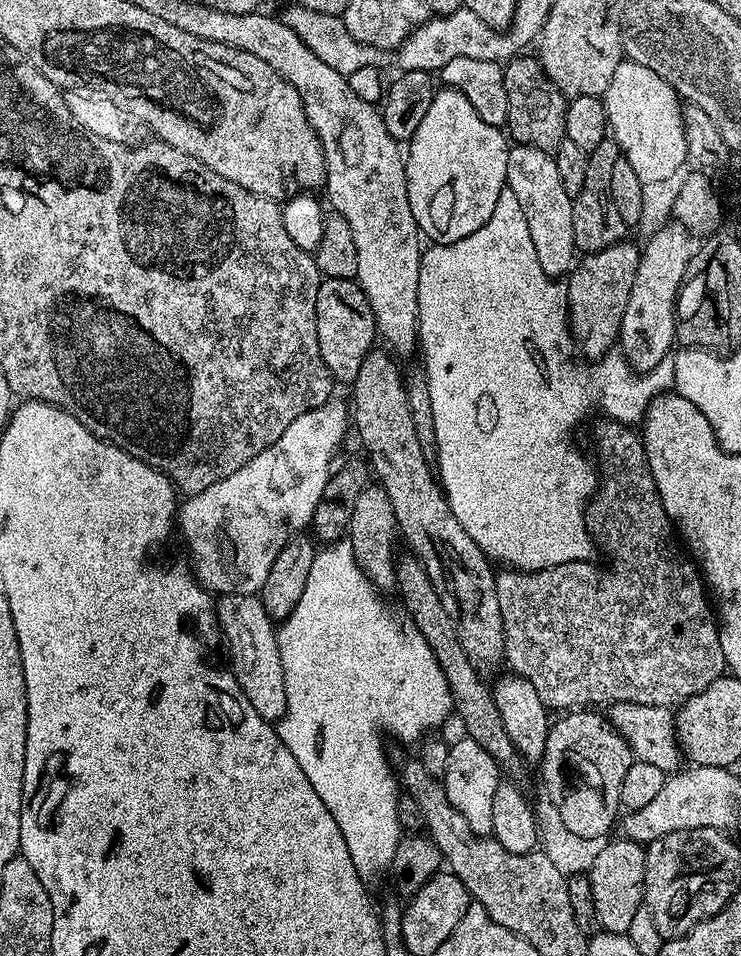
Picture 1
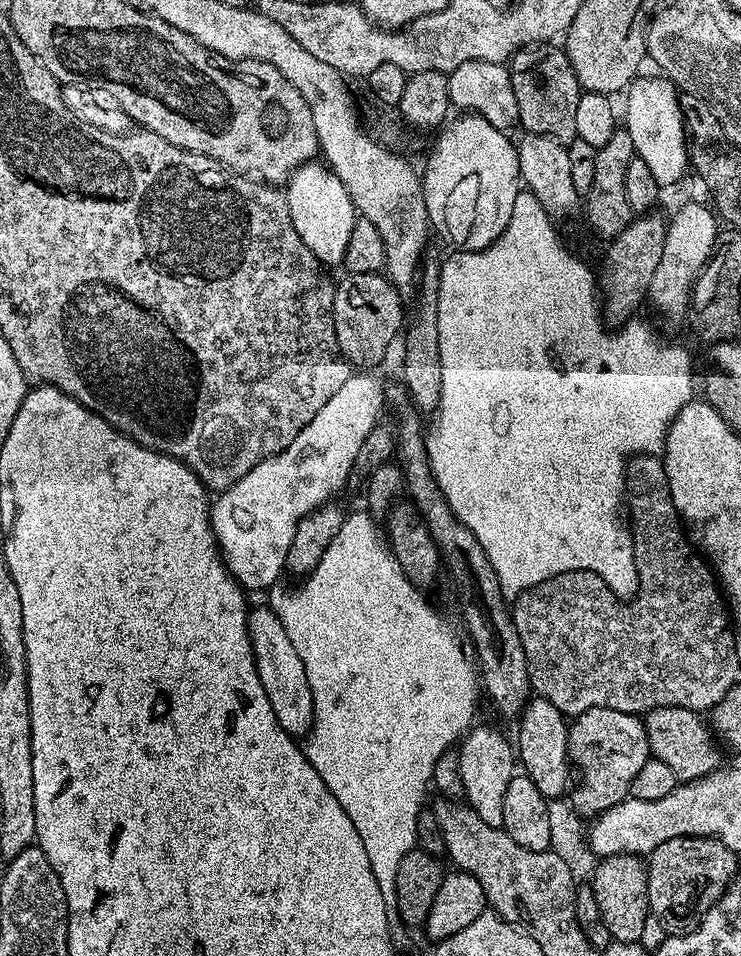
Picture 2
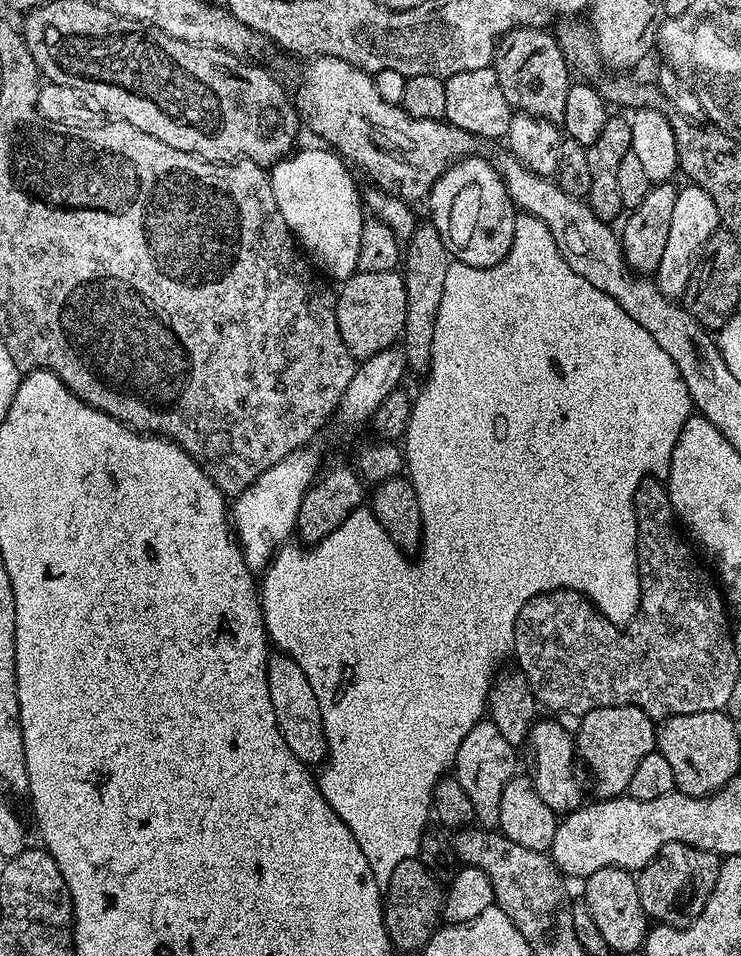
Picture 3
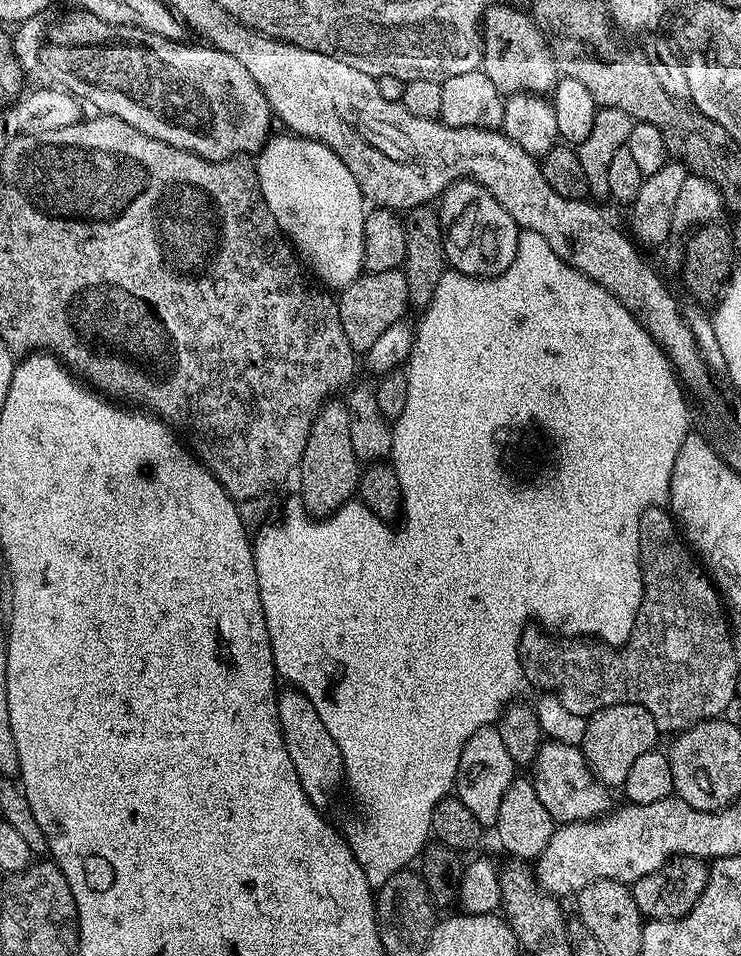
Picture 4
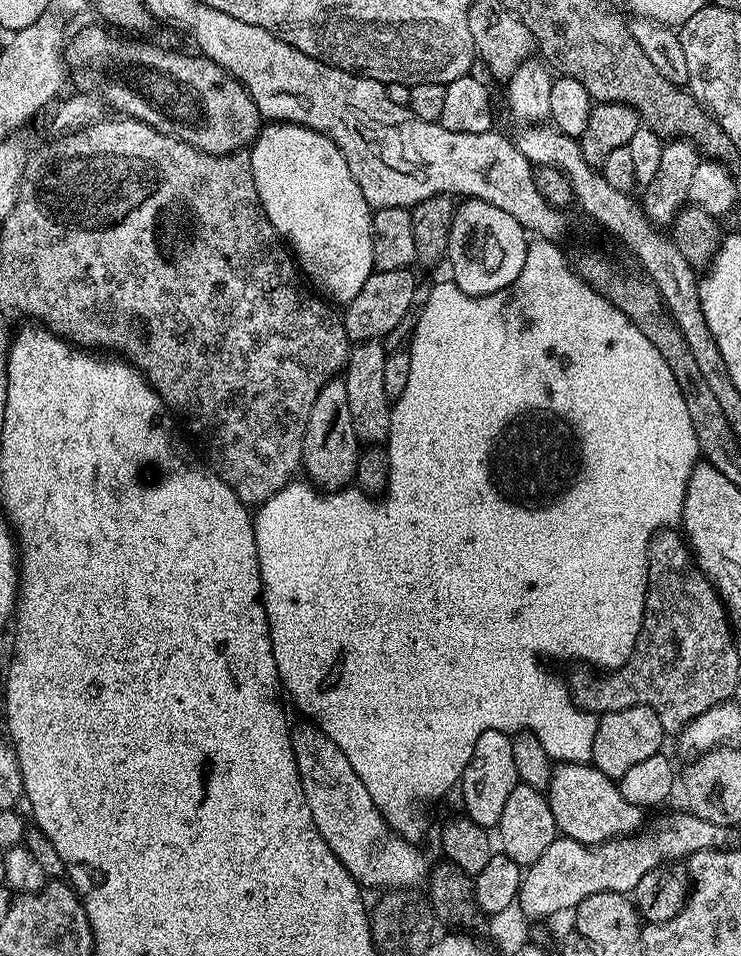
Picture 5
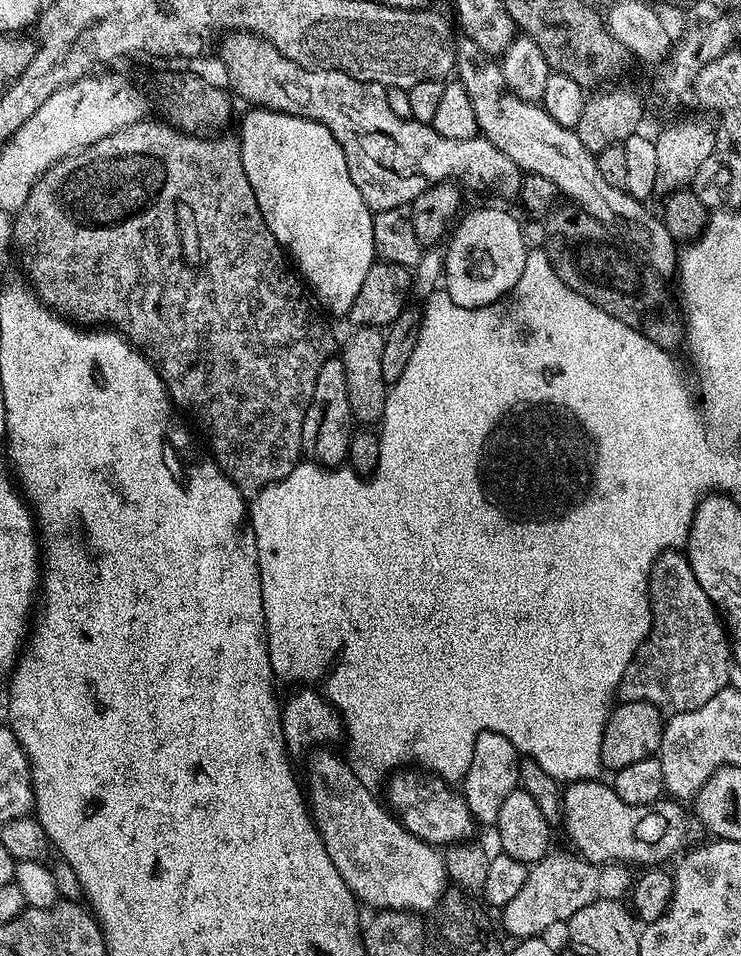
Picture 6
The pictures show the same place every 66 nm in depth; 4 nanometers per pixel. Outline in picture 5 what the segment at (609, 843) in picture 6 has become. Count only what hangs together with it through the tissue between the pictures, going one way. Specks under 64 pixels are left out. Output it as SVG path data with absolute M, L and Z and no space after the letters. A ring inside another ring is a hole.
M557 763L552 769L546 795L550 814L554 814L557 833L574 842L604 844L607 840L618 840L622 836L639 833L645 827L645 809L626 802L617 781L602 774L602 770L592 767L591 763Z

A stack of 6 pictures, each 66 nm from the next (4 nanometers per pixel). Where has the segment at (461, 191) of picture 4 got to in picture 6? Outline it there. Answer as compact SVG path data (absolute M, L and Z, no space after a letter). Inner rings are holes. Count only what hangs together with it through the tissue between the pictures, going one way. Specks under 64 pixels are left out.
M476 208L464 214L451 229L452 241L446 244L443 287L458 306L481 308L503 298L522 278L530 248L524 245L524 232L510 213L500 208Z

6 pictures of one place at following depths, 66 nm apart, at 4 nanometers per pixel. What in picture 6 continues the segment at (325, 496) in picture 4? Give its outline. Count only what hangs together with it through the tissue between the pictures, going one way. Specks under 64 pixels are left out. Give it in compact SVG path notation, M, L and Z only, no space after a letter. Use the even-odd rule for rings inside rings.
M333 358L322 362L318 378L314 378L314 394L302 418L302 452L309 461L321 466L340 466L348 459L348 437L354 431L350 398L346 398L346 366Z

